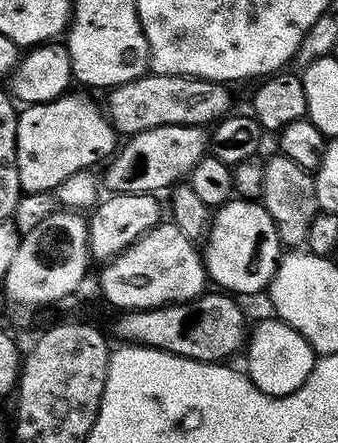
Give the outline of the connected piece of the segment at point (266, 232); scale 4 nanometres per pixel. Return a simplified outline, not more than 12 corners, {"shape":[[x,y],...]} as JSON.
{"shape":[[262,203],[214,209],[201,255],[239,298],[270,285],[277,226]]}

